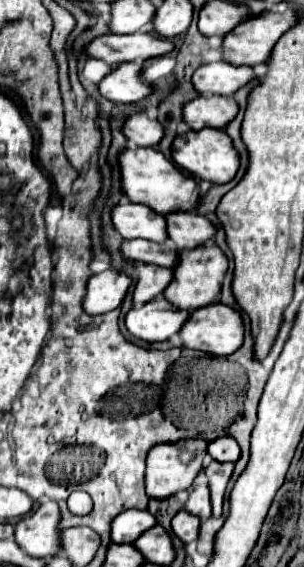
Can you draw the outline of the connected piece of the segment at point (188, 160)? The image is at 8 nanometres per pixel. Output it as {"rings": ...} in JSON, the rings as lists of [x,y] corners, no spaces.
{"rings":[[[203,128],[199,132],[189,130],[185,134],[179,134],[173,142],[171,152],[173,152],[173,160],[177,166],[181,166],[189,174],[199,176],[201,180],[211,182],[211,184],[229,182],[239,168],[239,156],[231,144],[231,138],[227,136],[227,132],[217,130],[217,128]]]}

